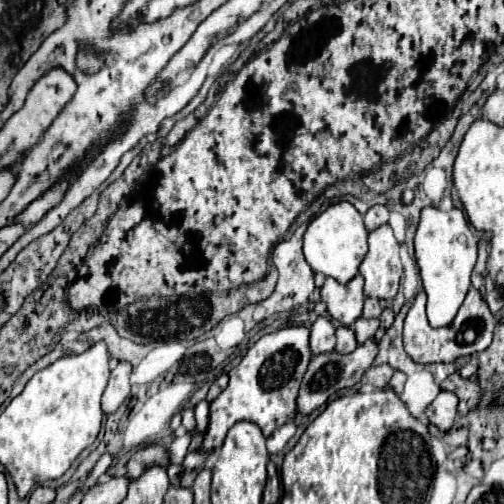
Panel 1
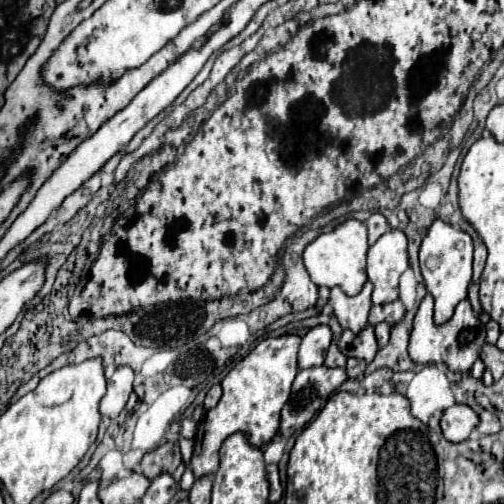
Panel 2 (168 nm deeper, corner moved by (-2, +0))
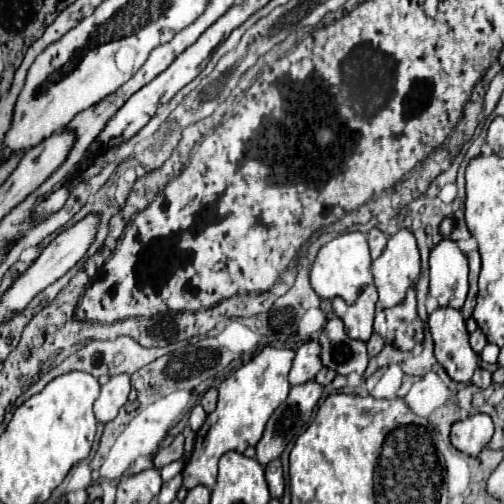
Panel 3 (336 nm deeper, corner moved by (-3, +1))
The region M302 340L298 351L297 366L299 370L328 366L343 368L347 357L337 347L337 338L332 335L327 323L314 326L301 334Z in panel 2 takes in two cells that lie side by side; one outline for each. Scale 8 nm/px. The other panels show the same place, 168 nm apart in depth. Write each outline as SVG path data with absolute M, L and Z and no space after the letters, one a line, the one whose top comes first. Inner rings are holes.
M327 323L314 326L301 334L302 340L298 351L297 366L299 370L324 365L327 349L334 335Z
M337 338L332 339L327 355L325 355L324 366L329 368L343 368L346 366L347 357L341 354L339 347L337 347Z

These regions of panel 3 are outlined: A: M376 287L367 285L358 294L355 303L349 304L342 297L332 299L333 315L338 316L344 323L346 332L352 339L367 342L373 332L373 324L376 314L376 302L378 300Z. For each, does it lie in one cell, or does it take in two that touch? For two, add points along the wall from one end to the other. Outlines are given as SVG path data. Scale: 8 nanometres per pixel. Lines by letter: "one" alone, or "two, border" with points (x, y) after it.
A: one

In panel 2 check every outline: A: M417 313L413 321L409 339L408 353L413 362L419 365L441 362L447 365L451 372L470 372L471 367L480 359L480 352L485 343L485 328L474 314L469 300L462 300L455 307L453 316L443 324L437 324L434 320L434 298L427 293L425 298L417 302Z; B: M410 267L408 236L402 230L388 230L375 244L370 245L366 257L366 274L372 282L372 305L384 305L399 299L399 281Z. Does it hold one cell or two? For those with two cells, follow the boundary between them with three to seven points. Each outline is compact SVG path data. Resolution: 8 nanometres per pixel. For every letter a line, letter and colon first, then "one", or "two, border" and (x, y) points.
A: one
B: one

